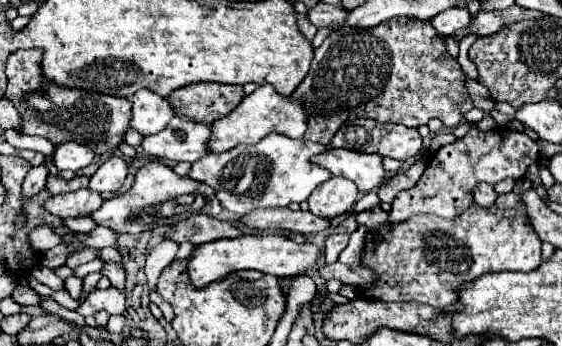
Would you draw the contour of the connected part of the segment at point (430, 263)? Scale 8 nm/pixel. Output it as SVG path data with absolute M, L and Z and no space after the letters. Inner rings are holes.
M509 192L509 194L501 194L501 196L495 200L495 204L489 206L489 208L481 208L479 204L471 204L471 206L469 206L469 212L463 212L461 216L455 216L453 220L441 220L439 216L413 216L413 218L401 222L401 224L395 224L395 226L393 226L393 224L385 224L385 226L379 226L379 228L375 228L375 230L369 230L369 232L365 234L365 248L363 248L363 252L361 252L361 266L371 268L371 270L377 274L377 280L375 280L373 286L369 286L363 294L369 296L369 298L375 298L375 300L385 300L385 302L411 302L411 300L415 300L415 302L429 304L429 306L433 306L433 308L443 310L443 308L447 308L447 306L451 306L451 304L457 302L457 292L455 292L455 288L459 288L459 286L465 284L465 282L471 282L471 280L475 280L475 278L487 274L487 272L505 272L505 270L507 270L507 272L531 272L531 270L535 270L539 264L541 264L541 240L539 240L539 236L535 234L533 226L529 224L525 206L523 206L523 202L521 202L521 196L515 194L515 192Z

